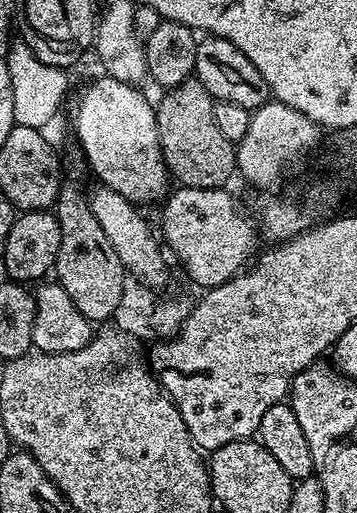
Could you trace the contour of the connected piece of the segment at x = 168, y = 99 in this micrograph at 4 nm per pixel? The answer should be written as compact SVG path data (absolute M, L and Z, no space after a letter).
M190 77L179 85L168 88L164 92L161 104L156 104L157 128L159 129L159 145L165 158L165 165L170 176L182 187L195 189L224 188L225 182L232 175L238 174L237 148L219 130L215 122L215 102L207 93L204 85Z

